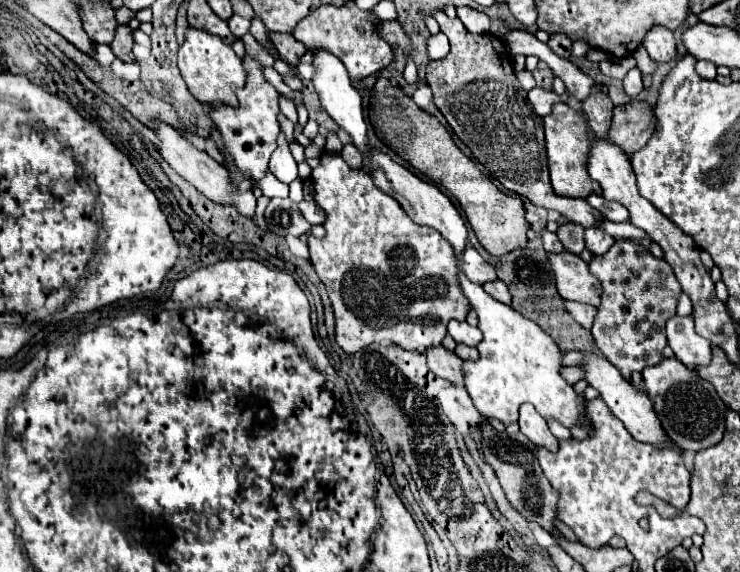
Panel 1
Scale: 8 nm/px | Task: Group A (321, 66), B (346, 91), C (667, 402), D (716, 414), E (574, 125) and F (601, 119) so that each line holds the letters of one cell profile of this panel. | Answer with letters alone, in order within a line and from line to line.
A B
C D
E
F

